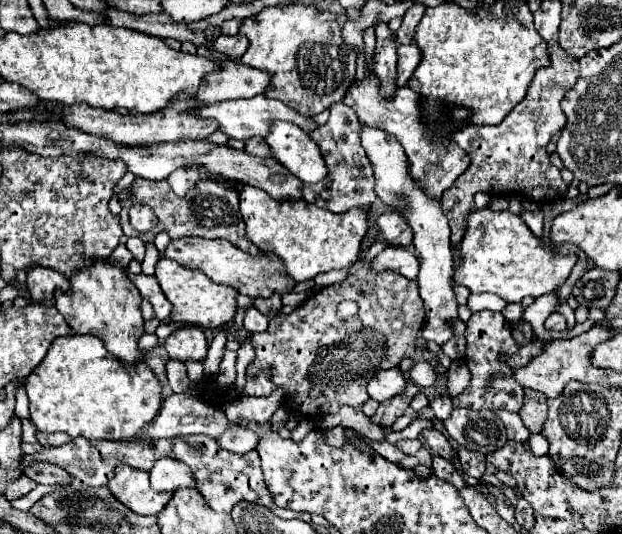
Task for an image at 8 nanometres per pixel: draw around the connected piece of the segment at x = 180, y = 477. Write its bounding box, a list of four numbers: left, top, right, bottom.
[151,457,197,491]

